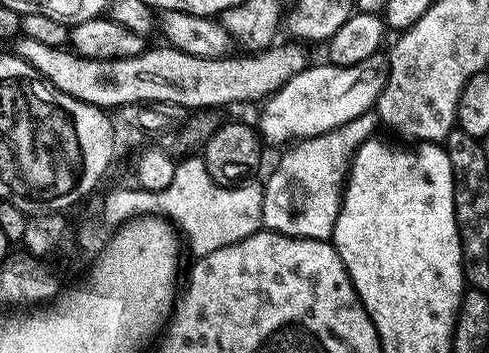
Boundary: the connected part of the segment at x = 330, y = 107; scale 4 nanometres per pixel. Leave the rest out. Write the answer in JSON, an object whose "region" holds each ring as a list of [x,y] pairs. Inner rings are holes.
{"region":[[[380,55],[346,68],[330,62],[316,64],[295,74],[295,78],[288,80],[264,101],[261,121],[256,121],[255,127],[266,145],[288,145],[290,142],[308,140],[311,136],[327,134],[351,122],[351,118],[359,118],[359,114],[370,111],[385,88],[387,64]]]}

